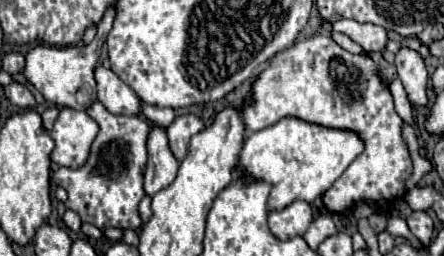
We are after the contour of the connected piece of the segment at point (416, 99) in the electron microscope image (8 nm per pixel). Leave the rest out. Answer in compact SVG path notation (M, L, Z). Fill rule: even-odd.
M402 46L394 56L394 64L398 70L398 78L402 80L406 92L408 92L408 100L414 106L424 106L428 102L426 100L428 70L426 70L424 58L416 50Z

